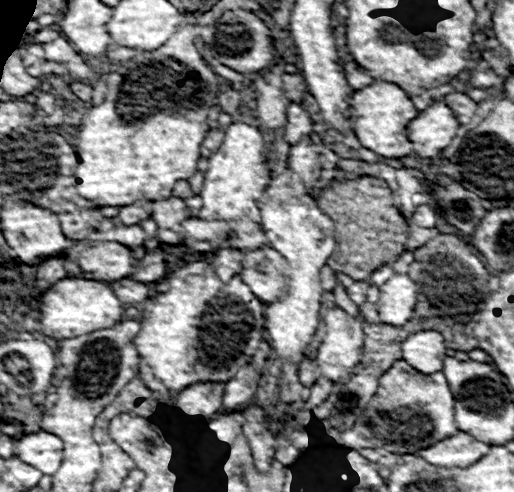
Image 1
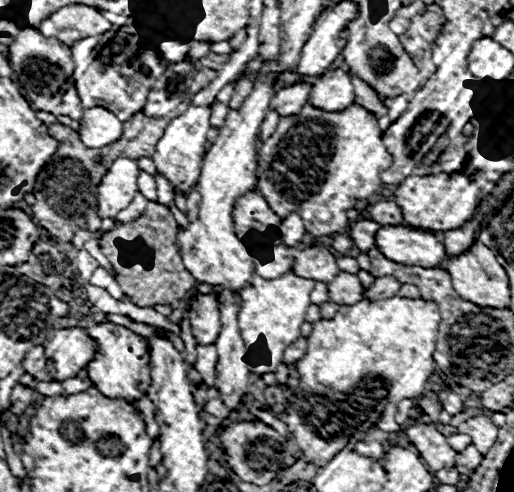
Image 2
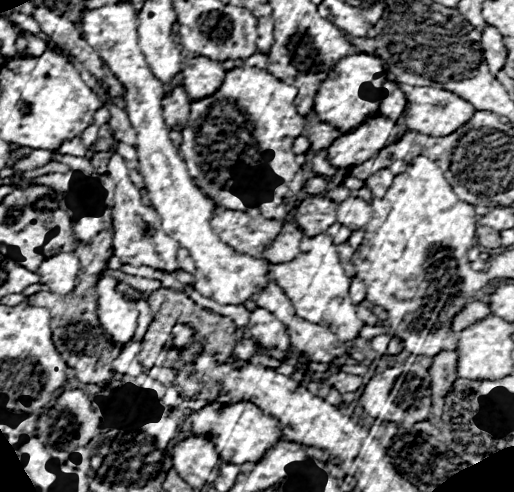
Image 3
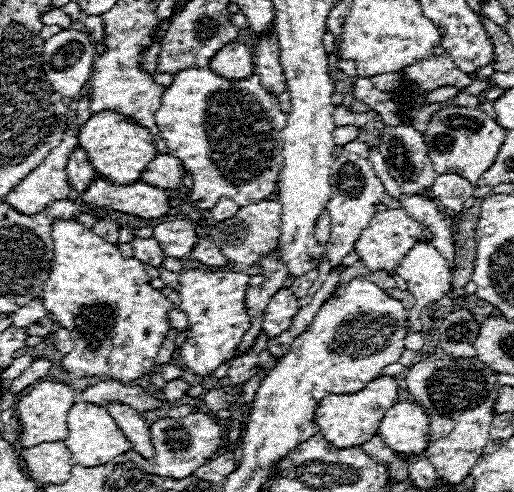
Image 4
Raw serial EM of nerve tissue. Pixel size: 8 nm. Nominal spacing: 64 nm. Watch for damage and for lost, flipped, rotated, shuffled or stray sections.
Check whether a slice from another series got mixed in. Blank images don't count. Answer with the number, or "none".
none

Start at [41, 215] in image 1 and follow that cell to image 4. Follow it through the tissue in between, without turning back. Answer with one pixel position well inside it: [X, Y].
[47, 183]

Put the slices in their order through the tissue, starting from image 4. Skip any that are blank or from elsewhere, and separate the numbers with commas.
4, 3, 2, 1

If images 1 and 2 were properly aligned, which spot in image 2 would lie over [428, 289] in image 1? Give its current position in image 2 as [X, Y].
[90, 189]

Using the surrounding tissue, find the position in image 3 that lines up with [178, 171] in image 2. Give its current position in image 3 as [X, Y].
[149, 248]

